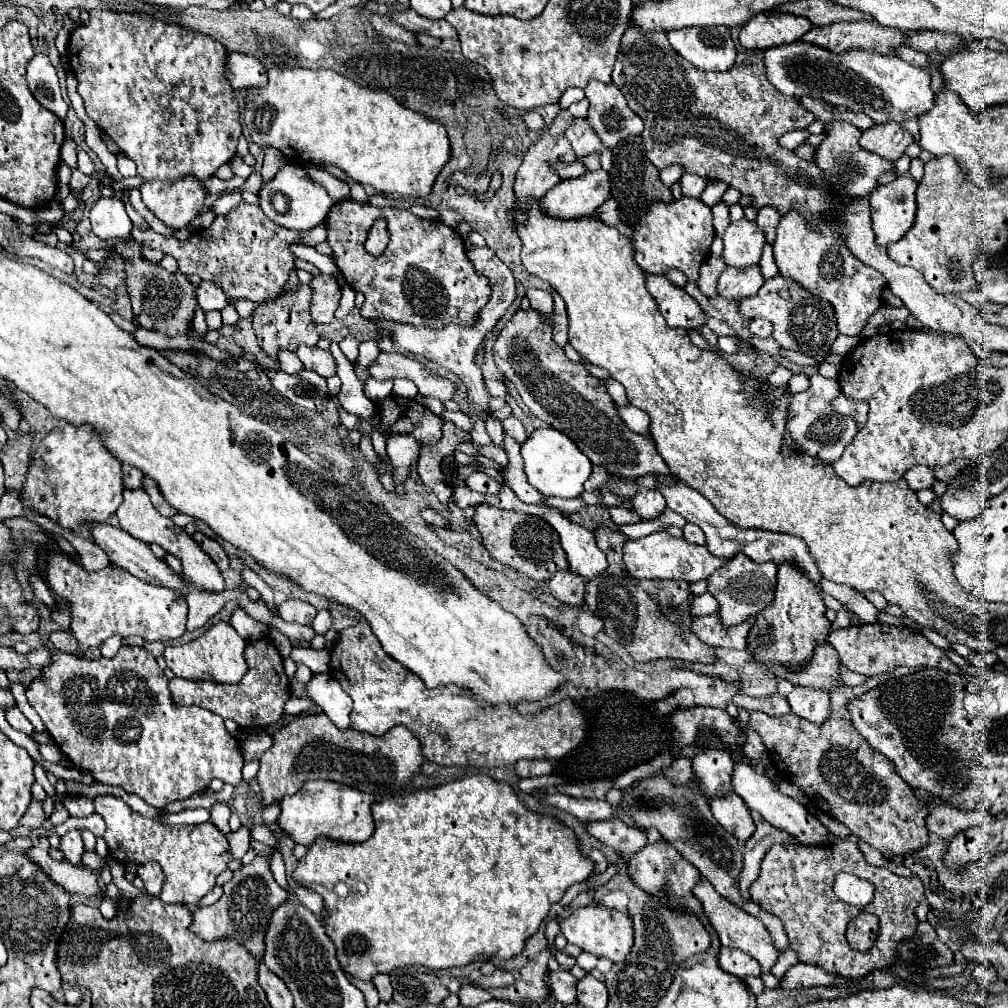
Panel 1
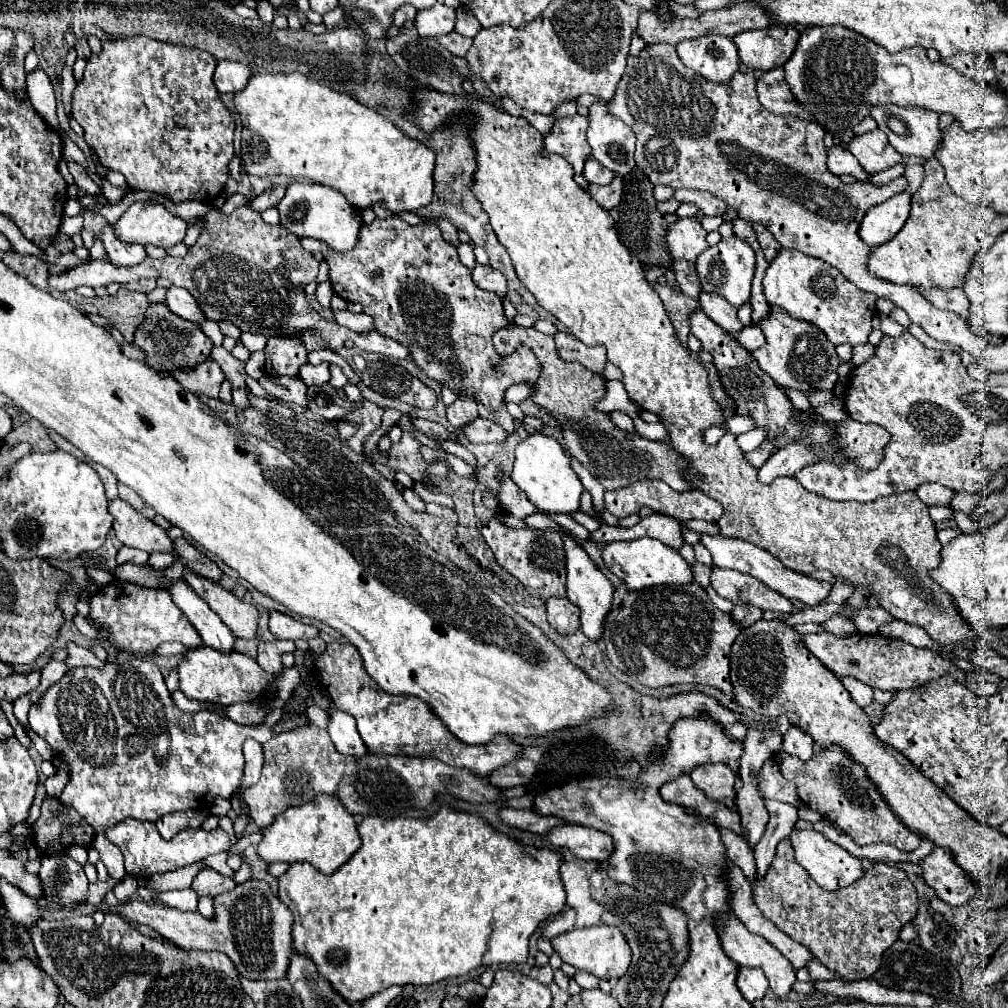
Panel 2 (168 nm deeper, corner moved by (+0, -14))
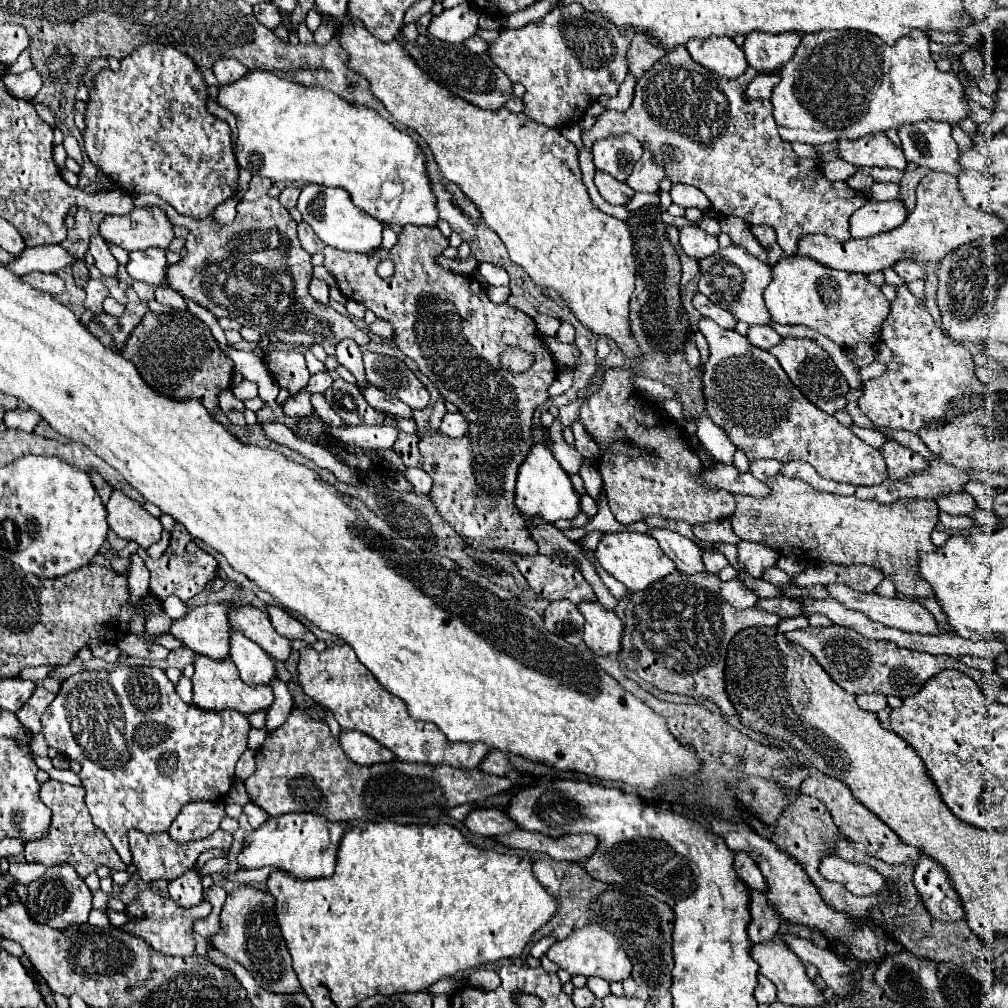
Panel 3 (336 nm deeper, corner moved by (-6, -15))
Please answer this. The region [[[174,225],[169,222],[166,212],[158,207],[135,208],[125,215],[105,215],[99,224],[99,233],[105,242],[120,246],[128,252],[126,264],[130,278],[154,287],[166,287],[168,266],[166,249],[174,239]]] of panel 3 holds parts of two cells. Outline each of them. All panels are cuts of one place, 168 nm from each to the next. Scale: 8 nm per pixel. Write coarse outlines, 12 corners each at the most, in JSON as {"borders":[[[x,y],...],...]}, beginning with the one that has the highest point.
{"borders":[[[161,208],[105,215],[98,235],[127,252],[166,250]],[[166,250],[128,252],[130,278],[166,287]]]}

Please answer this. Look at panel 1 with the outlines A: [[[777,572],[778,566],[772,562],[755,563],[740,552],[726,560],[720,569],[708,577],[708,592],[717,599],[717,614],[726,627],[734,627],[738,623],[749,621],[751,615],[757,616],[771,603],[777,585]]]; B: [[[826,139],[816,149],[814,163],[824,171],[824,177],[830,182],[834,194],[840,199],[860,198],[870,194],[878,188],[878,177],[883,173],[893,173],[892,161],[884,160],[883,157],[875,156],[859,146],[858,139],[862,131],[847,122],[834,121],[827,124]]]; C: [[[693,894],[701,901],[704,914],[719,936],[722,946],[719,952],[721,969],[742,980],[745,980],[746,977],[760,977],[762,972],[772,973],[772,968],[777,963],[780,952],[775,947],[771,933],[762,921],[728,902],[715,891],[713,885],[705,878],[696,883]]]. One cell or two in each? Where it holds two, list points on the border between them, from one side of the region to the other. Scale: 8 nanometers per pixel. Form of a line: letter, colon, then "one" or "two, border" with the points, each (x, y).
A: one
B: one
C: two, border (722, 946), (731, 946), (750, 954), (758, 962), (761, 972)

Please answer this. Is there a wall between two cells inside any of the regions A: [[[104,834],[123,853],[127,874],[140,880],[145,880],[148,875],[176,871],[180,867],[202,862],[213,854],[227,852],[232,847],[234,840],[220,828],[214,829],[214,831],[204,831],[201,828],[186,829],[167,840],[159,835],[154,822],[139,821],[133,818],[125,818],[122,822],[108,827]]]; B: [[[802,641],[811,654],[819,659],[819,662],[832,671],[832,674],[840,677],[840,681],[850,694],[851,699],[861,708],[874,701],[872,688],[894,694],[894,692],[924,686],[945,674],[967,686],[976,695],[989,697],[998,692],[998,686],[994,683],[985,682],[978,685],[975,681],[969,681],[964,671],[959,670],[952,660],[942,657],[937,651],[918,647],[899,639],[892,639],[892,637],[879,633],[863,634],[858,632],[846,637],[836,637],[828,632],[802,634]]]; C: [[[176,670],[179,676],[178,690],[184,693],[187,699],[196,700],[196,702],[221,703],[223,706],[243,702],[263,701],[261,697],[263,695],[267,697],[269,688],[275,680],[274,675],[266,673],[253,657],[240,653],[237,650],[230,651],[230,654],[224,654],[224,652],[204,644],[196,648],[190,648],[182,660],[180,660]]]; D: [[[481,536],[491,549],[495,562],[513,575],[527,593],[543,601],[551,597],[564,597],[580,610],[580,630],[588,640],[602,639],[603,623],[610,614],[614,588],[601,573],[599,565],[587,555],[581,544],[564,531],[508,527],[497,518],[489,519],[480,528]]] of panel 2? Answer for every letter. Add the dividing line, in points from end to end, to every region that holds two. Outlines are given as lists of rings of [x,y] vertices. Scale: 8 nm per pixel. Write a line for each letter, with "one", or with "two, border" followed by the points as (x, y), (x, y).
A: one
B: two, border (840, 678), (844, 675), (853, 676), (871, 688)
C: one
D: two, border (558, 532), (557, 534), (562, 541), (562, 548), (564, 550), (566, 595)

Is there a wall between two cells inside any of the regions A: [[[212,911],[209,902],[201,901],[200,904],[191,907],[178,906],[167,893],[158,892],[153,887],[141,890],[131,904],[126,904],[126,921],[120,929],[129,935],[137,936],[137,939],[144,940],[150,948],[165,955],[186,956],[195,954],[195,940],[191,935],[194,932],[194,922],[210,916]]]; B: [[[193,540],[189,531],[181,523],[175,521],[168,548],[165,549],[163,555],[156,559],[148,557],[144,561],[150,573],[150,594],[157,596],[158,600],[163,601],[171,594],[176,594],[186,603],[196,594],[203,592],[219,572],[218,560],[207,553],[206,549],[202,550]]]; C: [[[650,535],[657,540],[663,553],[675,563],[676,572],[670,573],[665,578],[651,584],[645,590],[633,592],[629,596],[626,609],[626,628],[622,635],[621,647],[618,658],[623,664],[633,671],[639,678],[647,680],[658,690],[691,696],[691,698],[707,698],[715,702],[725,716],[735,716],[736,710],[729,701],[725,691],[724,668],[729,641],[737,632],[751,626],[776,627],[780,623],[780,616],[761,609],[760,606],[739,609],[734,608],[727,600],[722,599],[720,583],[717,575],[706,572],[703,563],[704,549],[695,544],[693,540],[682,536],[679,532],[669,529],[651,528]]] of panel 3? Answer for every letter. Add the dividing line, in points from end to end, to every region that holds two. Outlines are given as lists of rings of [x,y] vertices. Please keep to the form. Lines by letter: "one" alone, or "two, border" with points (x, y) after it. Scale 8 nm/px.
A: one
B: one
C: two, border (676, 571), (690, 574), (700, 571), (705, 572)

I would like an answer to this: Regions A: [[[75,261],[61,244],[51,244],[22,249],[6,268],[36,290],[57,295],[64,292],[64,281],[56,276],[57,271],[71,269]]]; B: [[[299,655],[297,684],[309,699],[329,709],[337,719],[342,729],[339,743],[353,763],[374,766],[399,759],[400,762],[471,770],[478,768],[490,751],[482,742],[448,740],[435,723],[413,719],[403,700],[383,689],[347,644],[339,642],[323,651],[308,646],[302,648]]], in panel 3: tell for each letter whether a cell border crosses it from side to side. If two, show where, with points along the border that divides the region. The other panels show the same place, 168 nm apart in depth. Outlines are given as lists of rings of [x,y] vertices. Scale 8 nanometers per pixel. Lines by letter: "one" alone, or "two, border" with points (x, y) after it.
A: two, border (55, 273), (35, 270), (25, 273), (21, 277)
B: two, border (342, 729), (362, 731), (370, 735), (388, 747), (396, 758)

